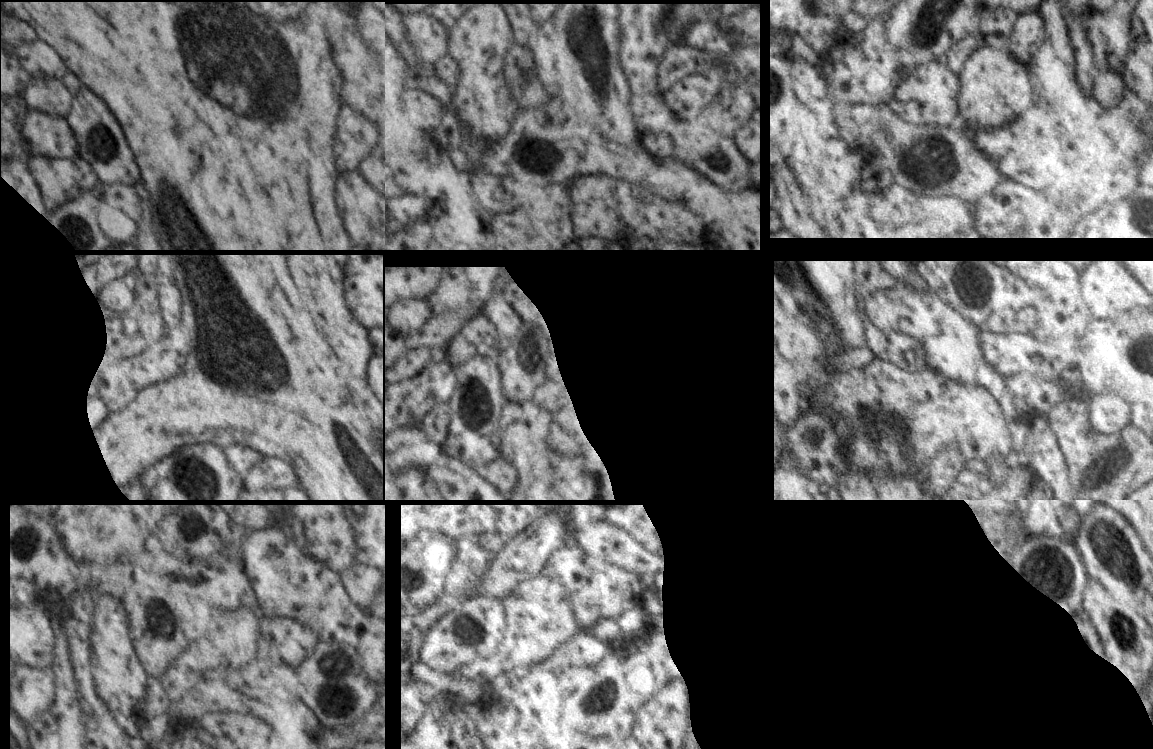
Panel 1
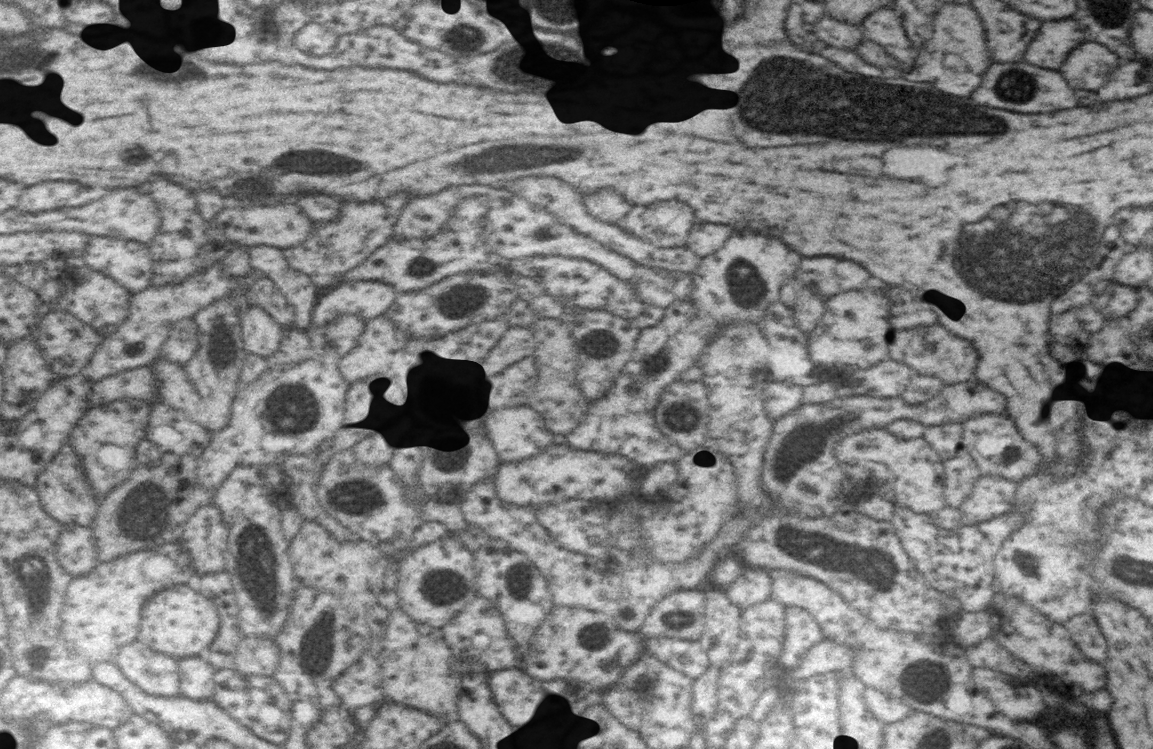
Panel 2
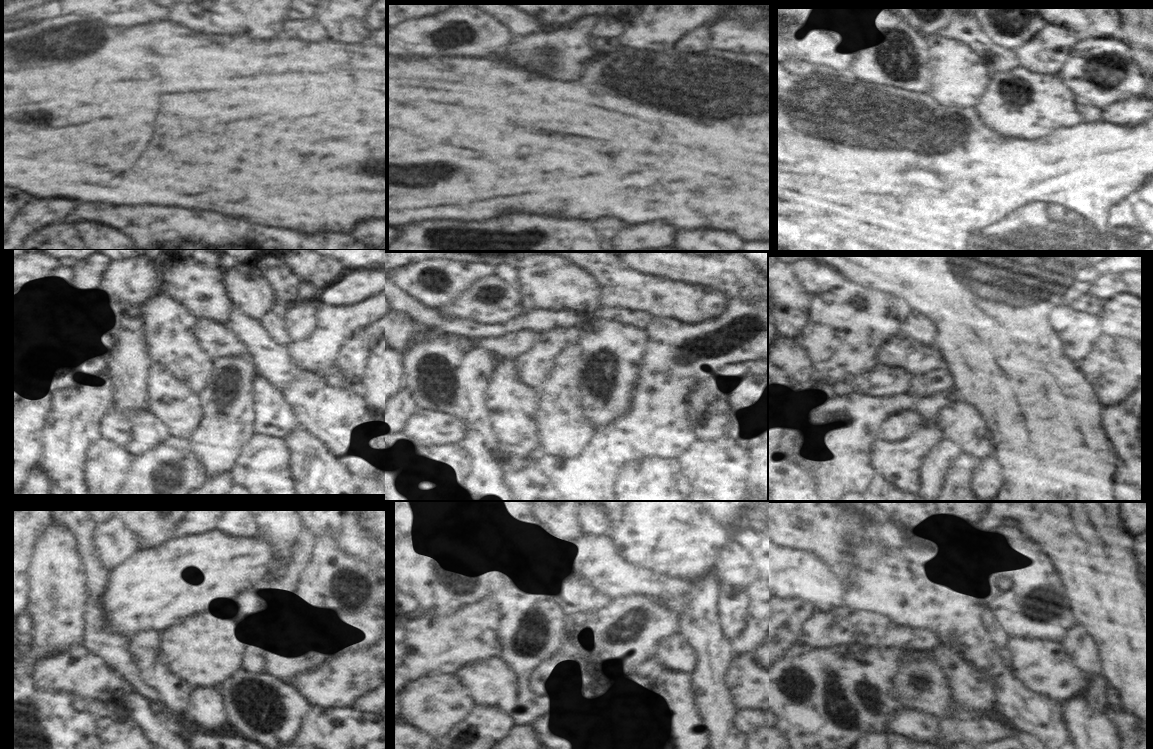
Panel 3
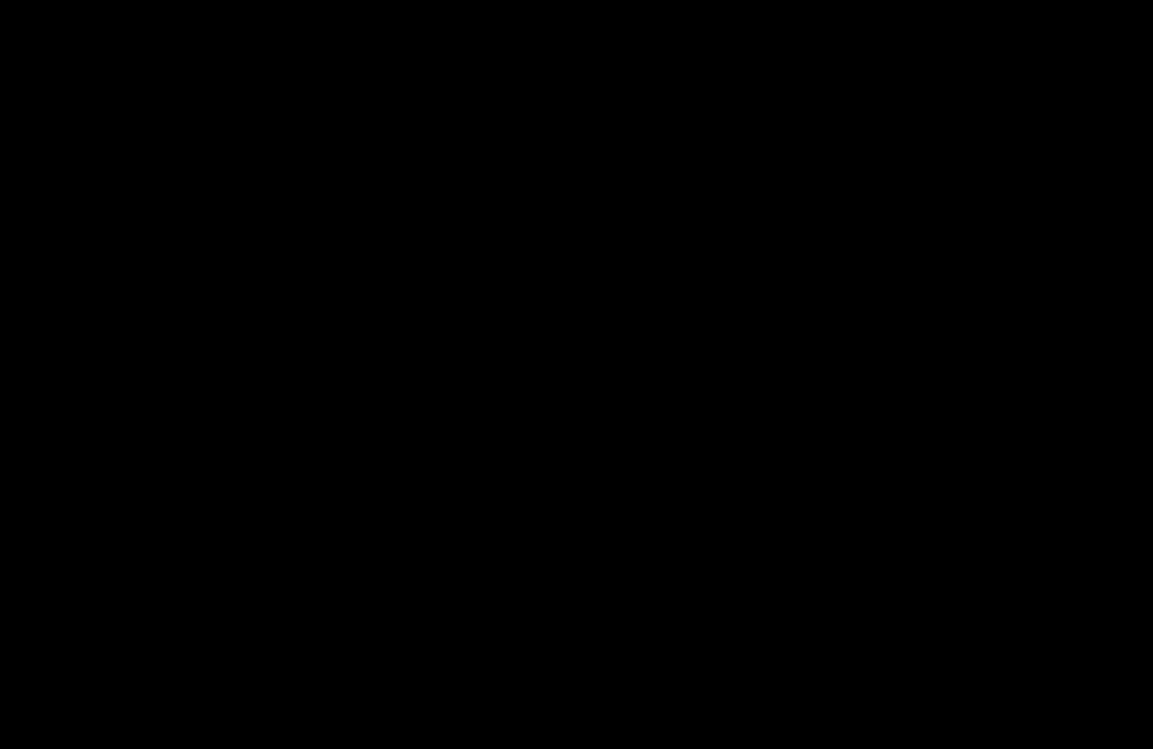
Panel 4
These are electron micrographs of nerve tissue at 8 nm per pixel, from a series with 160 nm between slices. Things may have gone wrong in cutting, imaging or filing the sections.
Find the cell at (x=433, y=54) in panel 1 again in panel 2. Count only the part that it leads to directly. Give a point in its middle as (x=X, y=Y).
(x=947, y=440)

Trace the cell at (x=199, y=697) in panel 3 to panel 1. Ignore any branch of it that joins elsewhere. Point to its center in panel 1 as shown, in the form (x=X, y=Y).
(x=1028, y=29)

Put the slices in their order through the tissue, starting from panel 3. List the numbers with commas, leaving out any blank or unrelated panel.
3, 2, 1

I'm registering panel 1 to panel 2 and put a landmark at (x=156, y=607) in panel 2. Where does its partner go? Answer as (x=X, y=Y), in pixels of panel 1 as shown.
(x=995, y=102)

